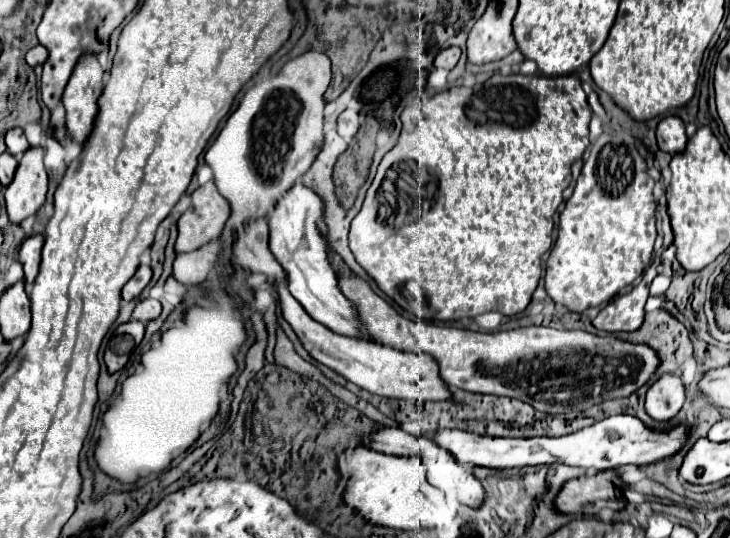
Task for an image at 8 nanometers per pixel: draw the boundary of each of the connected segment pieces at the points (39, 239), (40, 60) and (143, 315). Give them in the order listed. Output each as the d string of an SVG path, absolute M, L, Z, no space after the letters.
M33 235L25 239L25 243L19 249L19 261L25 269L25 283L33 283L37 273L39 273L39 263L41 263L41 249L43 249L43 235Z
M37 45L37 47L33 47L29 53L27 53L27 63L31 65L31 67L37 67L37 65L43 65L45 61L47 61L47 57L49 57L49 53L47 53L47 49L43 47L43 45Z
M143 299L143 301L139 301L135 305L133 319L141 321L141 323L147 323L147 321L159 317L159 313L161 313L161 303L159 301L155 301L155 299Z

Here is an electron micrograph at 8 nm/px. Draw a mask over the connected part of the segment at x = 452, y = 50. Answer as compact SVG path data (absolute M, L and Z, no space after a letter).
M449 47L443 49L437 57L435 57L435 67L443 67L443 69L453 69L457 65L461 57L461 49L459 47Z

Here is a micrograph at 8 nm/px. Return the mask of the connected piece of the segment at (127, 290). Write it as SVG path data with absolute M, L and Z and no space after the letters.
M141 265L141 267L137 269L137 273L135 273L135 275L127 281L127 285L123 287L123 299L125 299L125 301L131 301L131 299L139 297L141 291L149 285L151 275L153 275L153 269L151 269L149 265Z

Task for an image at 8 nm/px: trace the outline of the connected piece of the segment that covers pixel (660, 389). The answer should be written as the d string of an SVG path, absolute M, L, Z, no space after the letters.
M665 373L649 387L645 399L645 411L653 421L667 423L681 411L683 403L685 403L685 387L681 377Z

